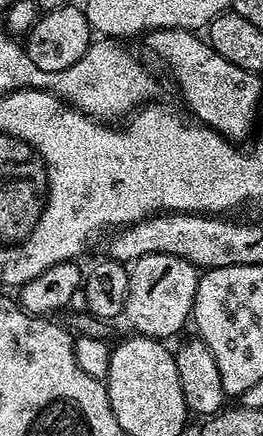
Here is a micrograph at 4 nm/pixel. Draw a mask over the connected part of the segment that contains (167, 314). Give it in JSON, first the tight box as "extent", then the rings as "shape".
{"extent":[122,254,200,341],"shape":[[[145,254],[130,265],[122,315],[127,316],[138,335],[170,341],[170,336],[177,335],[192,319],[200,275],[200,269],[181,258],[173,258],[173,254]]]}

